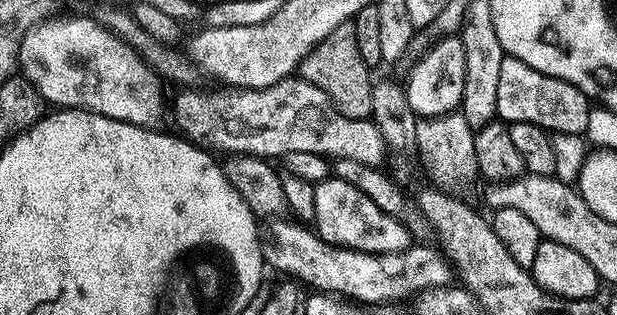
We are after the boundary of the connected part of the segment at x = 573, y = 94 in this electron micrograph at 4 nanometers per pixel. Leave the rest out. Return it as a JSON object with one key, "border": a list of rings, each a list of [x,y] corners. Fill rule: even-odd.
{"border":[[[503,55],[500,62],[500,82],[496,89],[496,110],[510,124],[528,123],[546,129],[551,134],[563,132],[582,136],[588,126],[592,101],[576,86],[560,78],[552,78],[540,70],[532,70],[514,56]]]}

